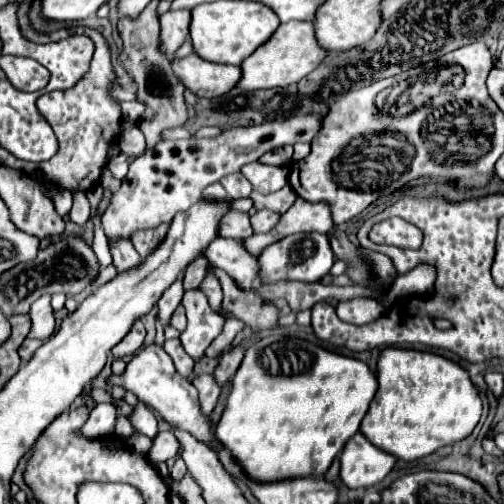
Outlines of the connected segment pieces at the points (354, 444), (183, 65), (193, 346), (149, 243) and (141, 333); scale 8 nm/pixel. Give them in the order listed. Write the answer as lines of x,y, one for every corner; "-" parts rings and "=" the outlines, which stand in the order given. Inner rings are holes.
355,434
341,452
339,478
349,488
377,486
395,466
397,458
375,448
363,434
=
195,54
183,60
173,60
173,68
179,80
183,80
193,94
203,98
215,98
231,92
241,78
239,66
207,62
=
199,289
186,291
181,304
187,312
187,328
181,332
179,340
185,352
197,362
205,356
205,348
223,330
225,318
211,312
206,296
=
161,224
161,226
155,228
155,230
137,232
137,236
135,236
135,240
133,240
133,246
135,246
135,250
141,254
143,260
165,240
167,230
169,230
169,226
167,226
167,224
=
135,320
135,324
131,326
131,330
127,332
127,336
121,340
119,346
115,346
111,352
115,358
125,358
135,354
141,346
143,346
143,338
145,338
145,328
141,320

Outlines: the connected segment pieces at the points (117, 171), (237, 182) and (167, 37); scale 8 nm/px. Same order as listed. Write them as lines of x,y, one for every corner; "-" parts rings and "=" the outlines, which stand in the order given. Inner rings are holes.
115,156
115,158
109,160
109,170
111,170
113,178
117,178
117,180
125,178
127,168
129,168
129,160
131,158
127,158
127,156
=
231,174
221,180
221,186
227,190
231,198
247,198
251,194
251,182
241,174
=
169,10
161,14
161,40
163,52
173,56
175,50
189,38
191,10

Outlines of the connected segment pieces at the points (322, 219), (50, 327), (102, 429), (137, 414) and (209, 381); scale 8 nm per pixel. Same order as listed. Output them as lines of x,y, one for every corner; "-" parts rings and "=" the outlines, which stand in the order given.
297,198
295,204
281,216
279,224
267,234
253,234
245,240
251,252
261,254
261,250
289,234
295,232
323,232
327,234
333,228
331,220
331,206
327,202
307,202
=
41,296
39,300
35,300
31,304
31,332
29,336
35,336
35,338
49,338
55,330
55,318
53,318
53,308
51,308
51,296
=
97,404
83,428
79,430
85,438
101,438
107,434
113,434
115,428
115,408
113,404
=
137,402
133,406
133,412
129,414
127,418
137,432
145,434
145,436
157,436
157,418
153,416
153,412
143,404
143,402
=
201,374
201,376
193,378
193,384
199,390
199,400
203,404
203,412
211,414
215,410
215,406
217,406
217,398
221,394
215,378
211,374

